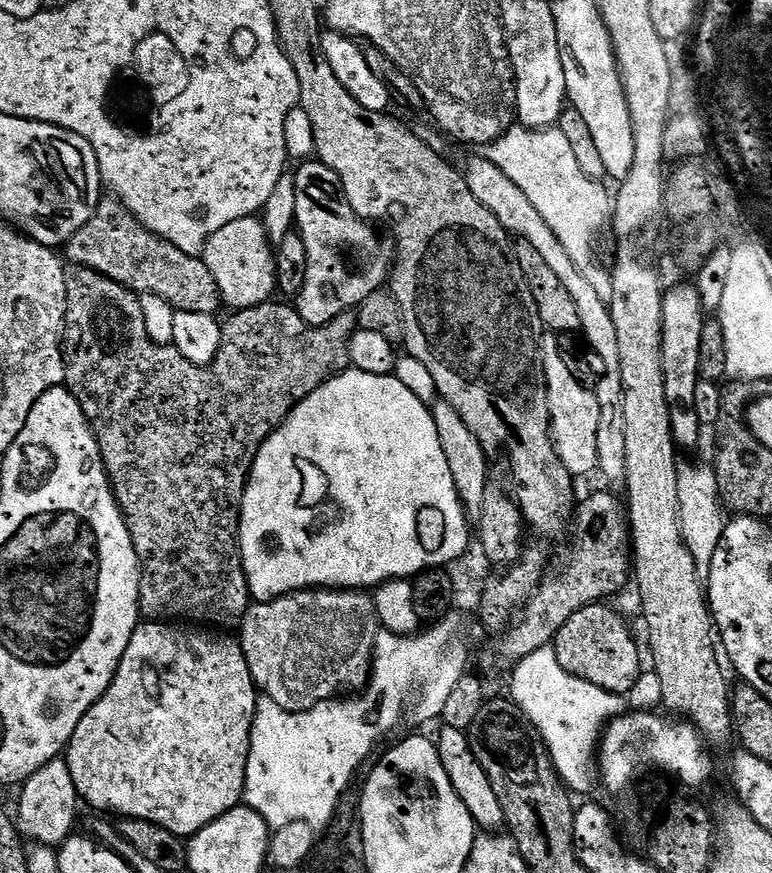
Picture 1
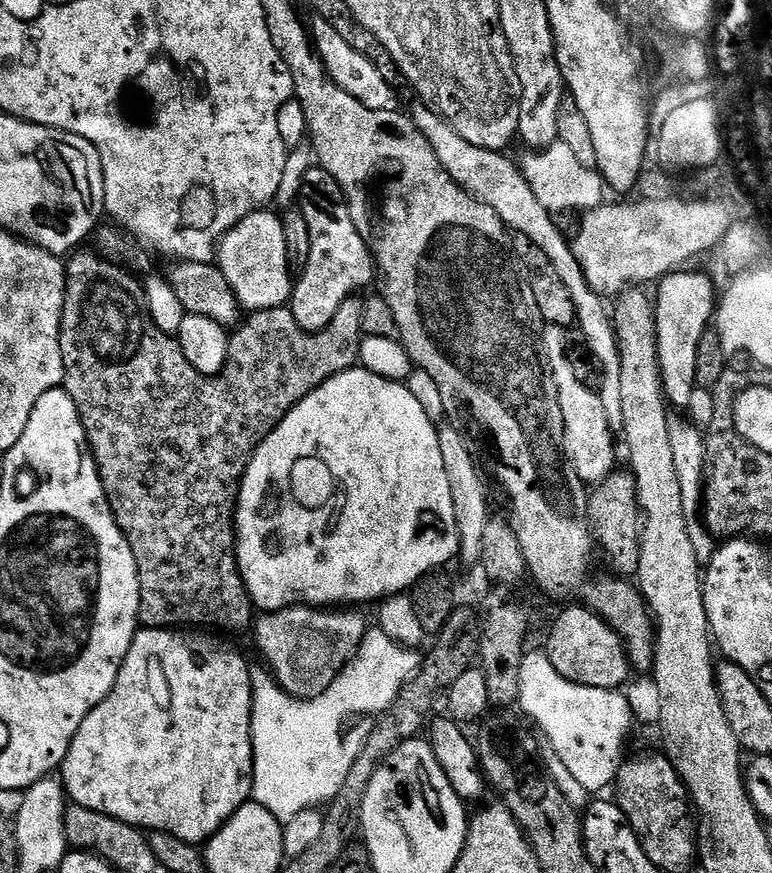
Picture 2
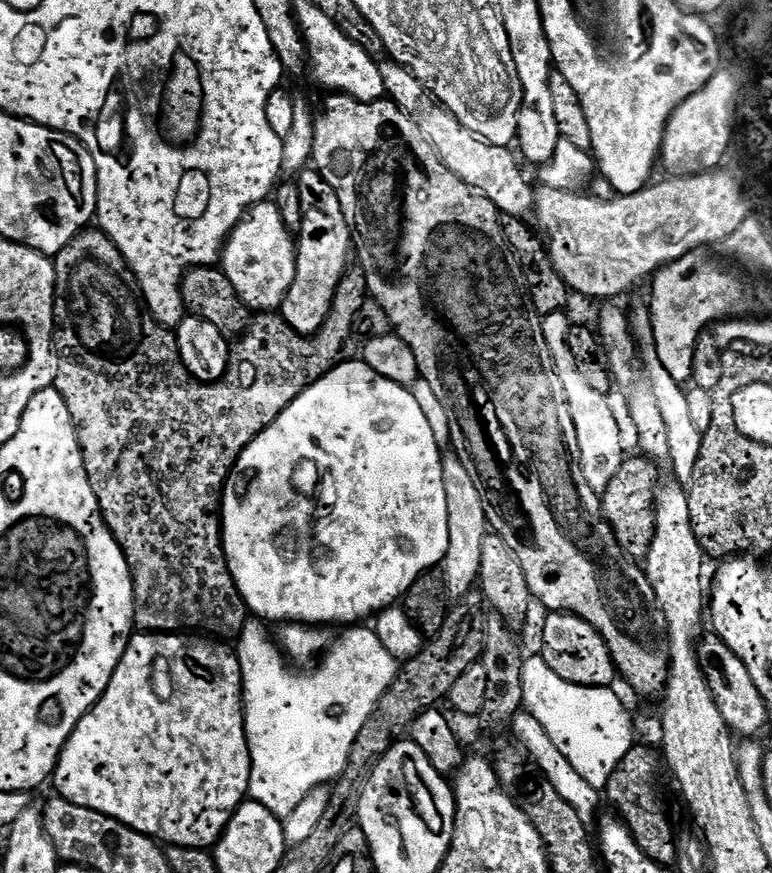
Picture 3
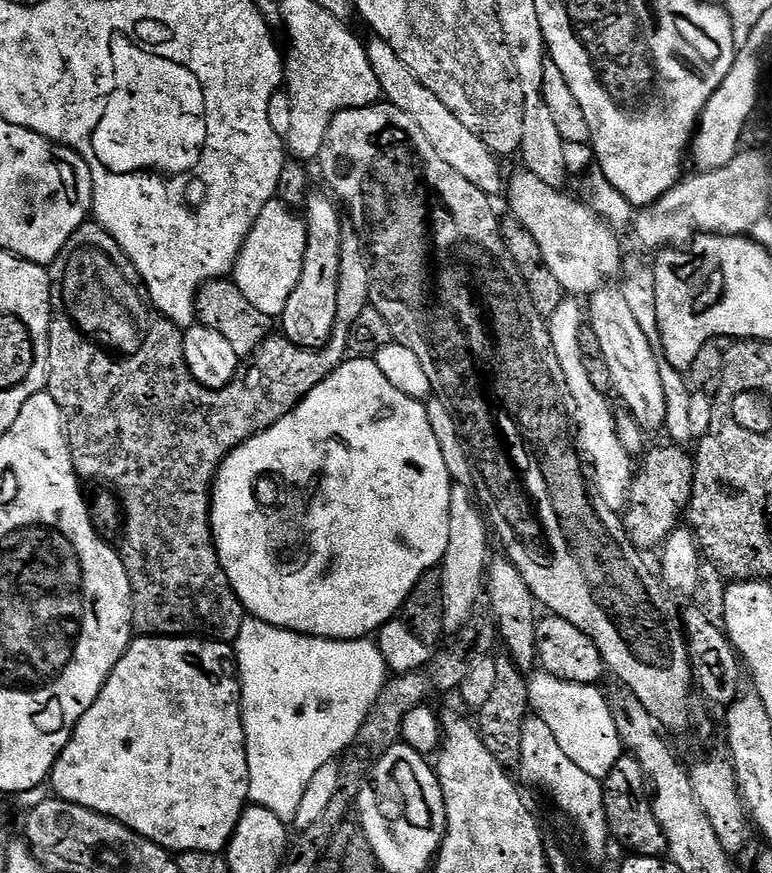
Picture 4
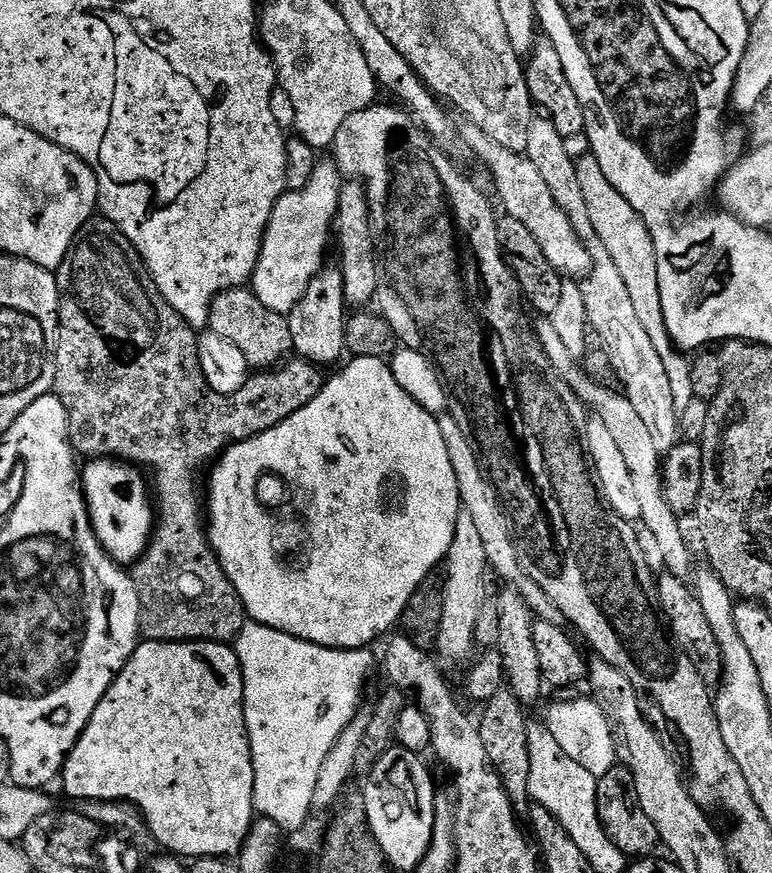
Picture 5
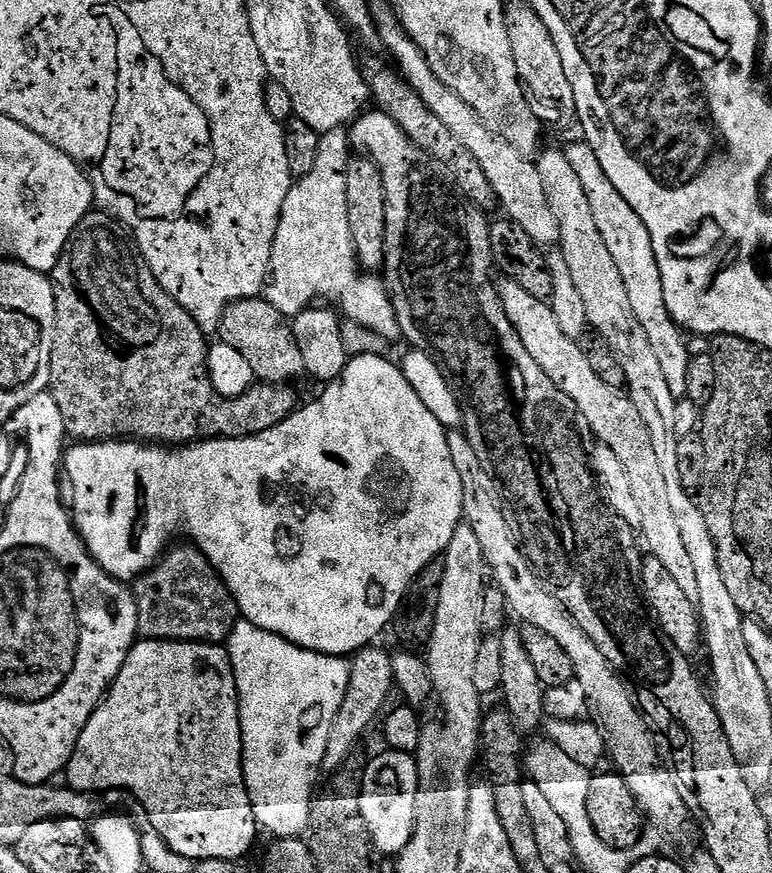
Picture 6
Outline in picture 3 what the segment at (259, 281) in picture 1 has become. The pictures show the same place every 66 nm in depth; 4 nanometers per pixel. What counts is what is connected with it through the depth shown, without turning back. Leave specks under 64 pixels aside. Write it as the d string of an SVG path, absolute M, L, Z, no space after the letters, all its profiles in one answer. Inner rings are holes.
M275 202L255 204L253 208L248 209L244 219L232 231L225 245L222 253L222 270L226 278L230 278L234 290L249 309L256 311L257 308L257 313L268 314L279 309L284 303L286 294L296 277L296 240L293 233L288 231L286 222L282 222L282 214L278 214L278 206Z

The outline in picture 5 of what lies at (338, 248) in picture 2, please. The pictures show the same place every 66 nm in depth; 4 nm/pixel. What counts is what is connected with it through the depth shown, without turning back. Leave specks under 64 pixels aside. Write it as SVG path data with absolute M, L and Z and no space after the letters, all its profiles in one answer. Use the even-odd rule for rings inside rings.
M325 266L320 274L308 283L306 294L294 310L287 313L292 339L292 352L299 359L308 360L311 364L325 366L332 364L340 355L345 355L346 342L346 305L344 303L344 273L337 267Z

